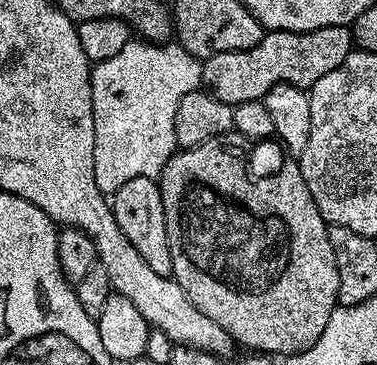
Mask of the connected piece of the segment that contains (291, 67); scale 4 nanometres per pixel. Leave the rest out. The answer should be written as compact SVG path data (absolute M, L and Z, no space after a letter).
M325 26L308 32L268 31L249 50L233 50L225 54L213 54L202 61L206 91L212 92L221 102L232 106L241 102L262 100L279 84L291 84L294 88L310 89L329 70L337 70L341 62L353 51L350 27Z

